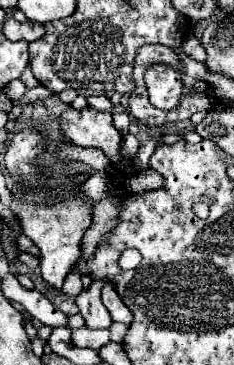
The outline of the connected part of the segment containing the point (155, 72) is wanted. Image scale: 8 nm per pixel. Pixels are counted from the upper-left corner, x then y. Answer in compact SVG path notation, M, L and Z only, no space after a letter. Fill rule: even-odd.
M153 65L145 73L145 85L149 99L157 109L175 109L181 95L181 77L177 71L165 65Z

